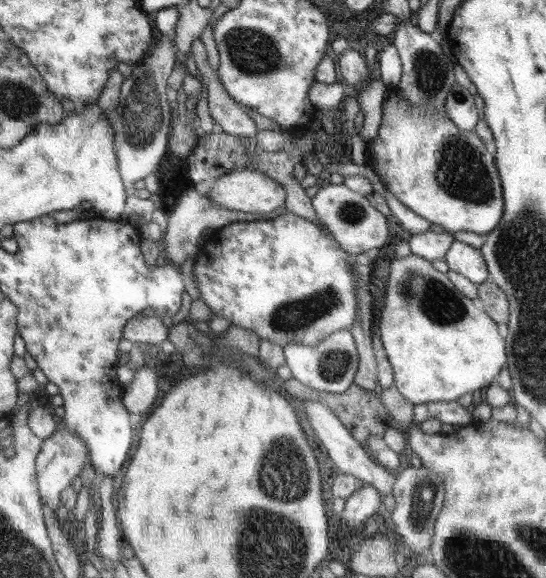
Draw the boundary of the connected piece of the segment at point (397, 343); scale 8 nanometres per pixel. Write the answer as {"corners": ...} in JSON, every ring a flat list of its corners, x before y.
{"corners":[[410,254,391,259,386,297,380,315,380,337,393,367,394,387,412,405,437,401,457,401,466,393,495,383,509,359,507,340,500,336,497,322,473,298,466,297,426,258]]}

